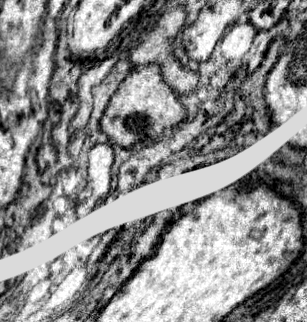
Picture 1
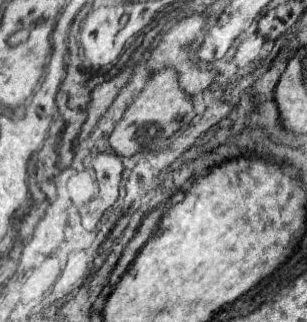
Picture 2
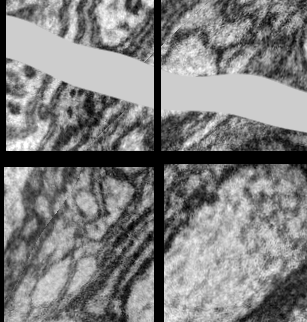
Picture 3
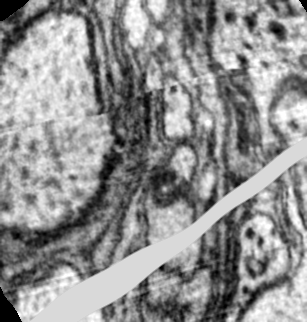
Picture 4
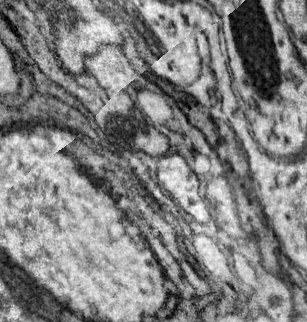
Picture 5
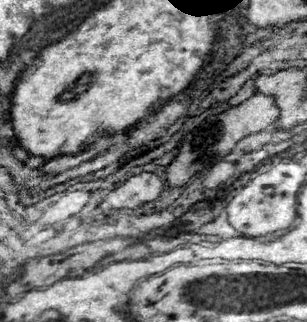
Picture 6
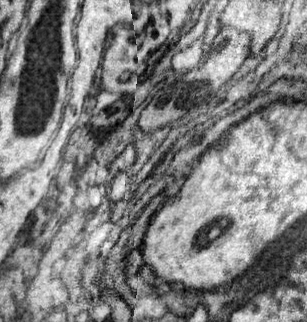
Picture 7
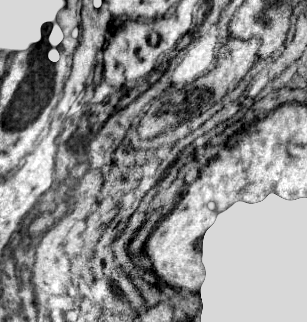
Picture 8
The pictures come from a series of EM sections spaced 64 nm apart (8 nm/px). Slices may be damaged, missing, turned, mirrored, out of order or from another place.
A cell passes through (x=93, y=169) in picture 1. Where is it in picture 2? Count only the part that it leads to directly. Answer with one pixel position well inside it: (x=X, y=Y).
(x=108, y=167)

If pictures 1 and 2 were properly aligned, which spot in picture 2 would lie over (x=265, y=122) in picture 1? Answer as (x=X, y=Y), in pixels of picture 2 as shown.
(x=268, y=128)

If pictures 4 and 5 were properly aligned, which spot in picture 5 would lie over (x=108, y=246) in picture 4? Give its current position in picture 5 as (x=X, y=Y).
(x=69, y=95)

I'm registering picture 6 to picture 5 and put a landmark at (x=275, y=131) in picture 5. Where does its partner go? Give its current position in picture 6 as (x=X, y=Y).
(x=166, y=297)

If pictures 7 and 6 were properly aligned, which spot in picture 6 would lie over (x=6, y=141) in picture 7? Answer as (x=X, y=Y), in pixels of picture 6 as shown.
(x=157, y=312)

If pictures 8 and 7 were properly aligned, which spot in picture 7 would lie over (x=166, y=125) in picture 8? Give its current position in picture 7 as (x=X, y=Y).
(x=166, y=113)

